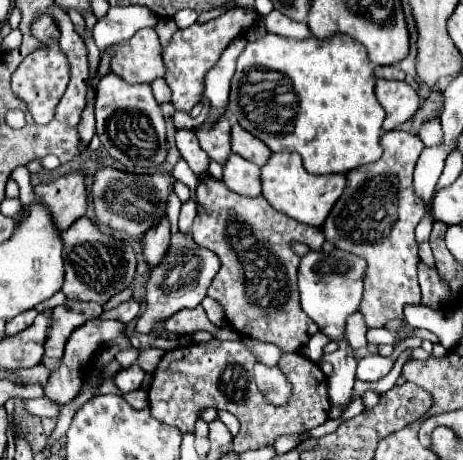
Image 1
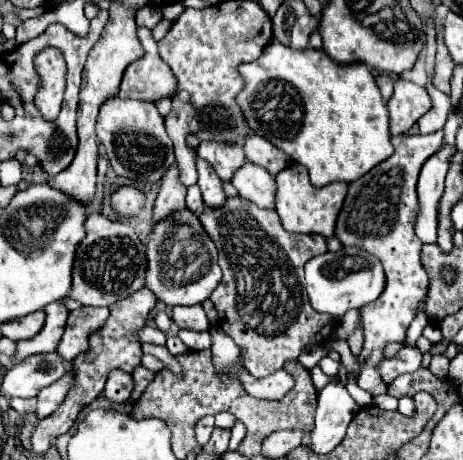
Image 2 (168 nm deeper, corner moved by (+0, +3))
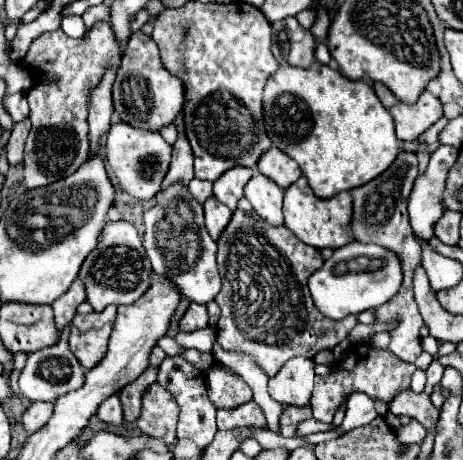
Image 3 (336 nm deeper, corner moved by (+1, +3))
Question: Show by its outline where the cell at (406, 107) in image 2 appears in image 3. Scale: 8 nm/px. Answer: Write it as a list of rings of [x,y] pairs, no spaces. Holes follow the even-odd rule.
[[[423,91],[413,105],[399,101],[389,109],[389,113],[395,119],[397,137],[401,141],[413,141],[443,115],[443,107],[437,97],[433,97],[429,91]]]

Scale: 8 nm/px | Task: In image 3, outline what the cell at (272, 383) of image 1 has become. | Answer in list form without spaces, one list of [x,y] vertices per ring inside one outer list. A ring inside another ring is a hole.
[[[237,209],[223,229],[217,241],[217,265],[221,273],[223,287],[215,297],[221,307],[221,317],[217,323],[217,343],[227,351],[247,353],[255,363],[273,377],[285,361],[291,357],[315,357],[321,349],[333,349],[337,343],[349,337],[349,331],[357,325],[357,317],[349,315],[341,321],[333,321],[317,311],[307,289],[307,277],[323,265],[321,251],[299,241],[285,225],[269,225],[255,211]]]

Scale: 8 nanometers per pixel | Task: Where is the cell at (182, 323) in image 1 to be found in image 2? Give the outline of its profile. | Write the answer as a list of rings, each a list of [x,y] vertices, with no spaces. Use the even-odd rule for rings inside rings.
[[[202,305],[174,307],[174,311],[172,311],[172,321],[174,321],[180,329],[192,329],[192,331],[208,331],[208,327],[210,327]]]

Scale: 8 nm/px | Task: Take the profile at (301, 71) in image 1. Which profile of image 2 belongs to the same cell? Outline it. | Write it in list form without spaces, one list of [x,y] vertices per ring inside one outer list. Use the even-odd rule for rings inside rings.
[[[272,39],[260,59],[242,65],[240,73],[246,79],[246,87],[238,95],[238,103],[248,125],[294,161],[302,163],[308,169],[314,187],[324,187],[334,181],[352,183],[394,153],[388,129],[388,109],[378,93],[372,71],[364,63],[336,65],[326,51],[296,51]]]

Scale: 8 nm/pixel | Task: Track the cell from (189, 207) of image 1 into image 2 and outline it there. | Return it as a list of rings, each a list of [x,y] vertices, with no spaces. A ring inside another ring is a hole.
[[[192,185],[192,187],[188,187],[186,205],[188,205],[188,209],[192,209],[194,213],[202,213],[202,209],[204,209],[204,201],[202,201],[202,195],[200,195],[200,189],[198,189],[198,185]]]

